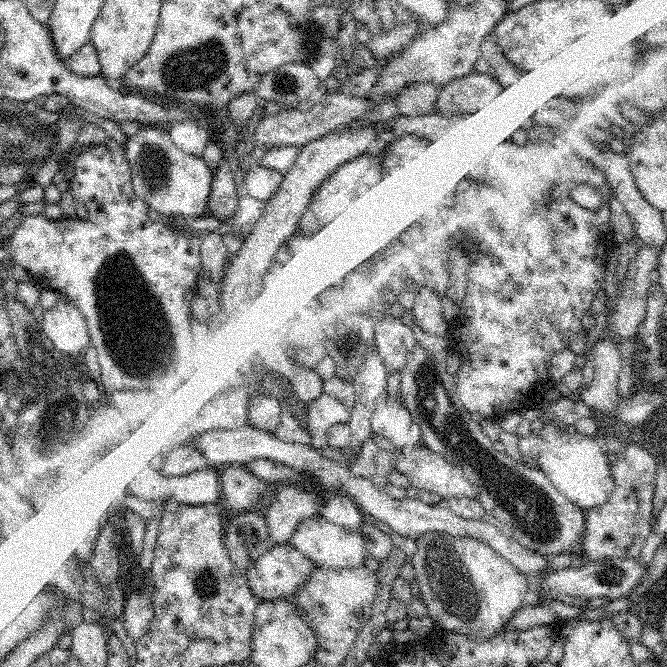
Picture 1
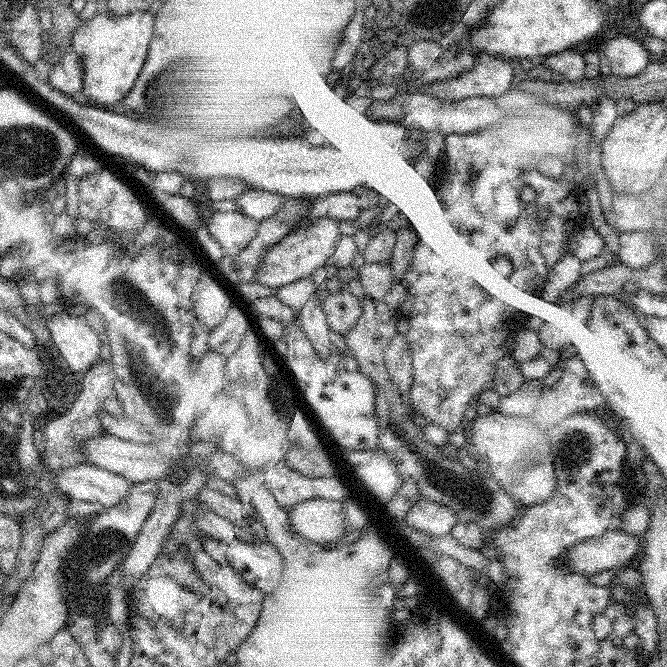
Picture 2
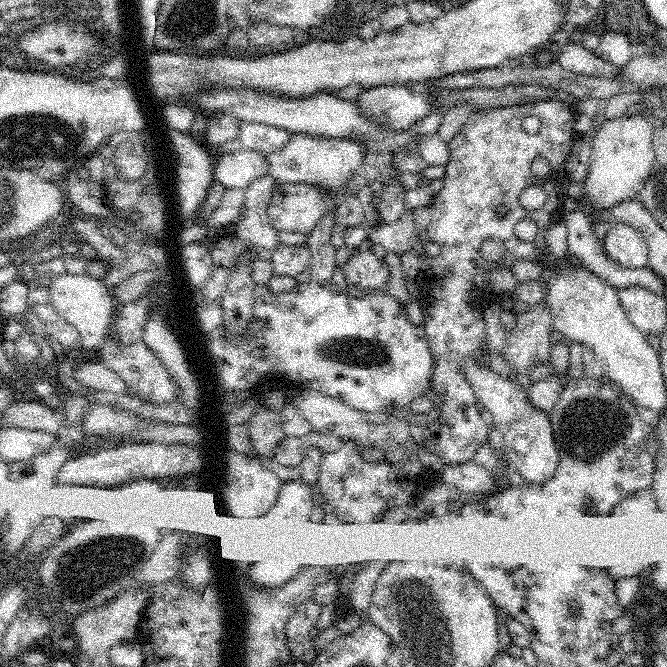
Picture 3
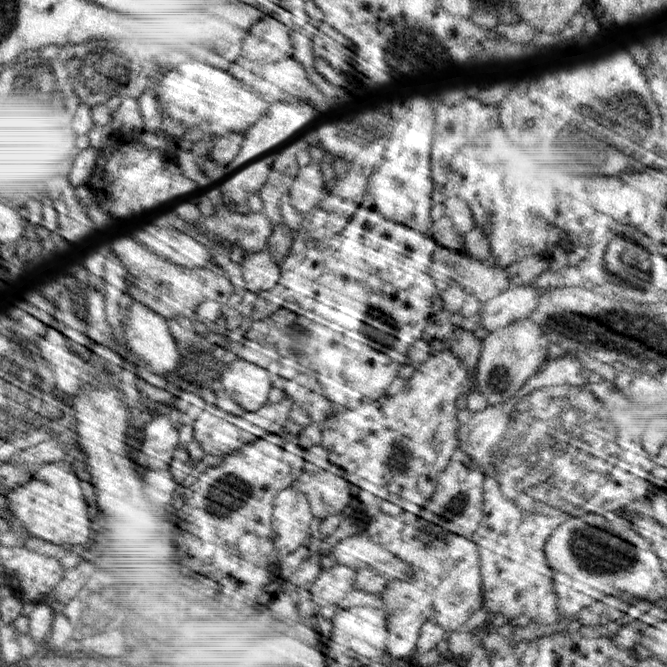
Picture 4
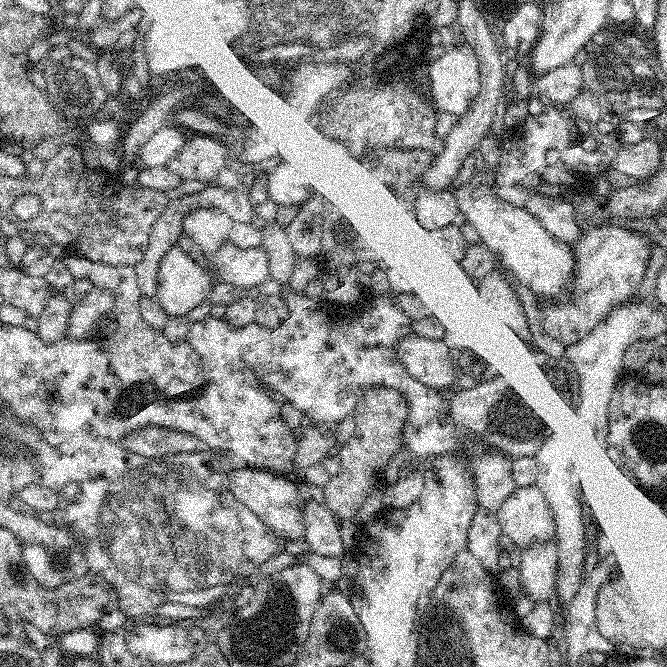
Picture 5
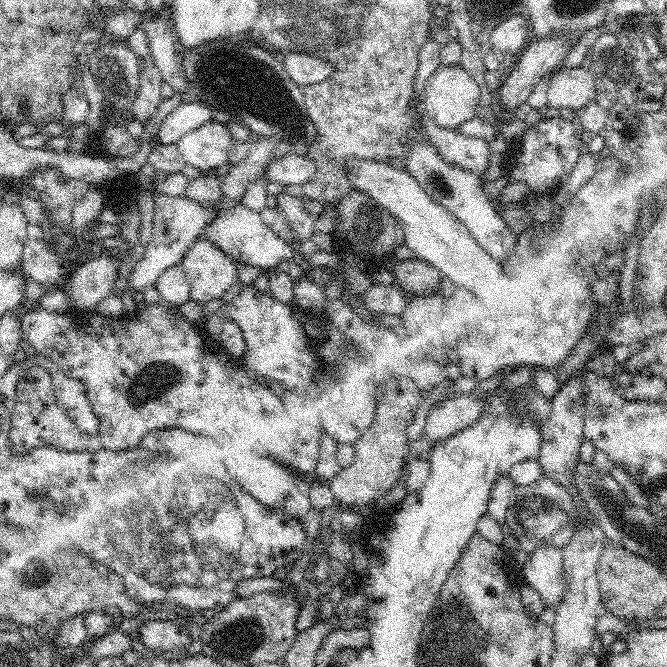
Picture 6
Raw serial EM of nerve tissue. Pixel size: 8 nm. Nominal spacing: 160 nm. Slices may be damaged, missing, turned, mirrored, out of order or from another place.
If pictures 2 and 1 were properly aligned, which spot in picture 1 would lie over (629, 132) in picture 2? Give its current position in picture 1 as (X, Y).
(650, 162)

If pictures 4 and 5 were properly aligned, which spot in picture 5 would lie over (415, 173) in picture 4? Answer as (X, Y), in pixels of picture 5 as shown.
(451, 453)

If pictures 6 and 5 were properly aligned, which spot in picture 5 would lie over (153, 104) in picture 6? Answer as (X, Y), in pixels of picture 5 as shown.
(124, 123)

